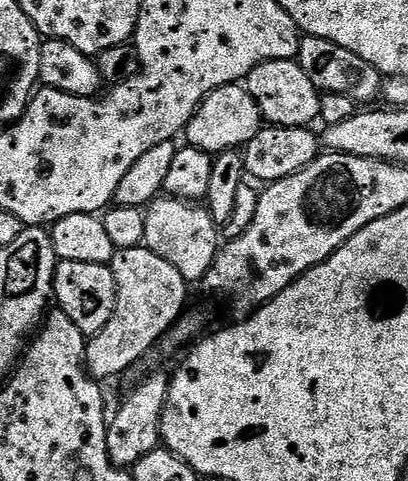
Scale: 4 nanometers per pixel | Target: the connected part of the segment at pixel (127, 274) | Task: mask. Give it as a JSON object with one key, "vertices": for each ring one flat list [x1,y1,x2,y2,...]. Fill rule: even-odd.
{"vertices":[[144,247,139,249,119,249,113,254,111,262,115,287,117,288,117,298,115,299,115,311,103,327,93,337,88,338,85,346,85,368,89,370,89,376,98,382,105,383,108,377,117,377,120,373,125,373,136,361,141,361,149,353,149,348,156,346,161,338,168,333,169,328,176,323,181,314,186,312,185,289,187,283,167,259,159,259,149,249]]}

